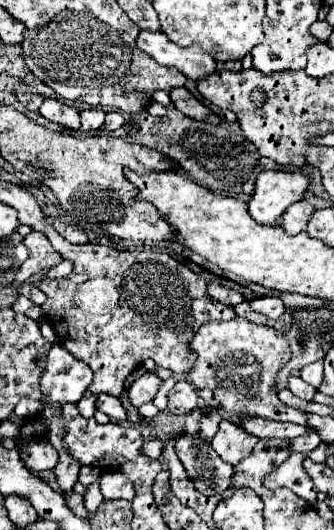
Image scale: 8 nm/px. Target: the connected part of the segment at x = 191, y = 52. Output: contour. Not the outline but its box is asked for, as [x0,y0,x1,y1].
[137,30,217,80]

